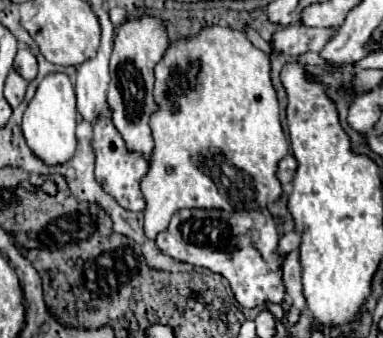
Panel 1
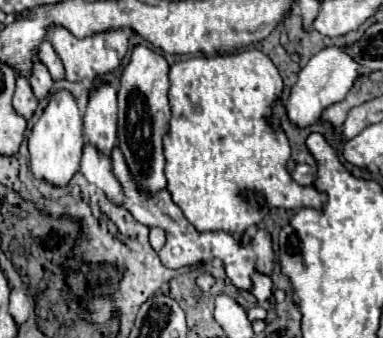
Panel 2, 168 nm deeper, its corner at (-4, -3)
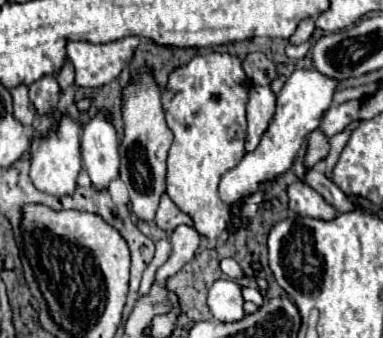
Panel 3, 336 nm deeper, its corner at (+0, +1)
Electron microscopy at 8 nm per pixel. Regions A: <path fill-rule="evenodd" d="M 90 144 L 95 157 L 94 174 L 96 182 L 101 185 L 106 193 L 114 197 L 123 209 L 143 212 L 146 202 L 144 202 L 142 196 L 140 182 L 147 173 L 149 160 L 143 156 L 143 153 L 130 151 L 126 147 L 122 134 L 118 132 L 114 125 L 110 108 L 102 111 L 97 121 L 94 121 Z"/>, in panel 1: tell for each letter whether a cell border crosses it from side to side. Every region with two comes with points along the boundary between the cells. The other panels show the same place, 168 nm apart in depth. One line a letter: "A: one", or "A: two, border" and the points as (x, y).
A: one

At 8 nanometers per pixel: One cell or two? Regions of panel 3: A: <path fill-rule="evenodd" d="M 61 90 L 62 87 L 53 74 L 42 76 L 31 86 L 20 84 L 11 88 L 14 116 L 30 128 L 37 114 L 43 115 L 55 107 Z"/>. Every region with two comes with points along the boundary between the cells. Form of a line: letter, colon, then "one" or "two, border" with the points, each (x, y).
A: two, border (29, 86), (28, 97), (37, 113)

